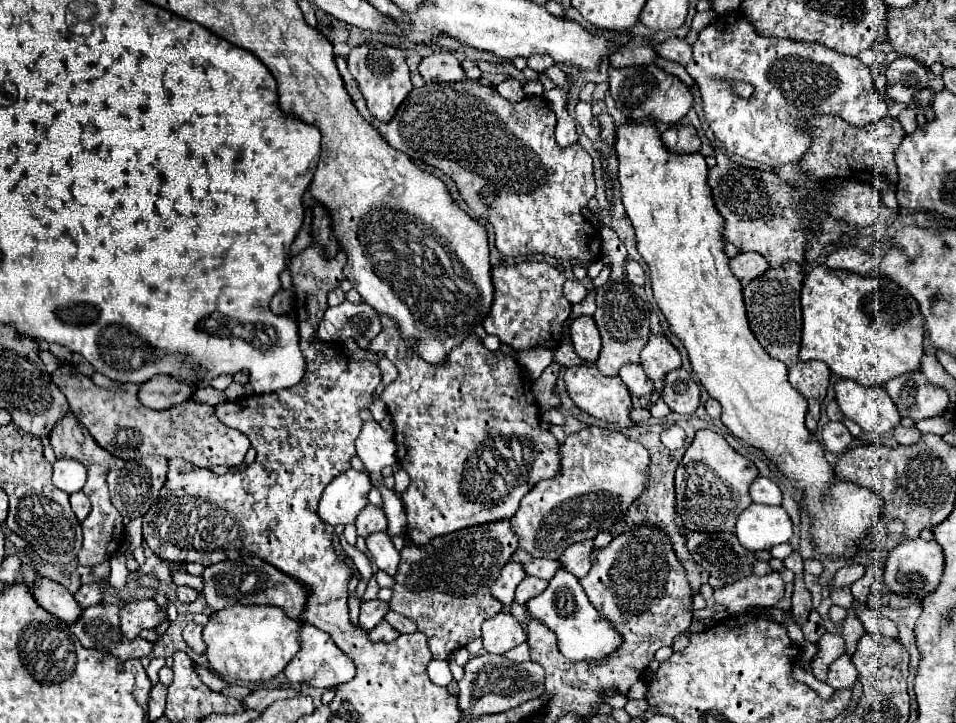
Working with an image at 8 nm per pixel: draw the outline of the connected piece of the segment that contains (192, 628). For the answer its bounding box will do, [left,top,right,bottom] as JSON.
[183,623,205,653]

